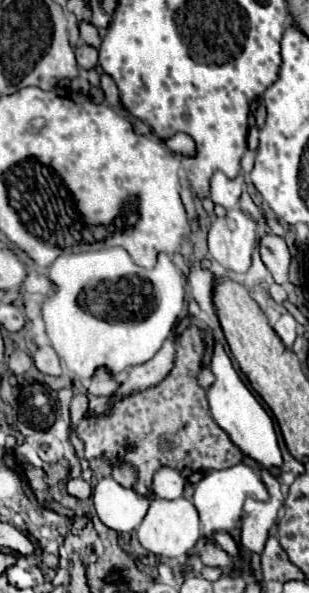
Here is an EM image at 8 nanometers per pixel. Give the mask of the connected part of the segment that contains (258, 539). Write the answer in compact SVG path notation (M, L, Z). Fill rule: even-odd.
M267 470L261 472L261 478L269 490L269 500L257 502L249 498L245 502L245 514L241 518L241 546L251 552L261 552L265 548L269 530L277 522L277 514L283 504L279 480Z

